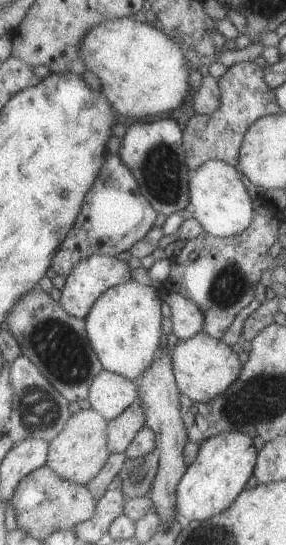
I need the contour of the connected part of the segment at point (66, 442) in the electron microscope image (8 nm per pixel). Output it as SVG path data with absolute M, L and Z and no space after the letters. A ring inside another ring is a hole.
M81 409L69 420L59 438L50 443L48 465L59 476L82 485L88 485L105 470L114 453L110 448L110 420L97 409Z

